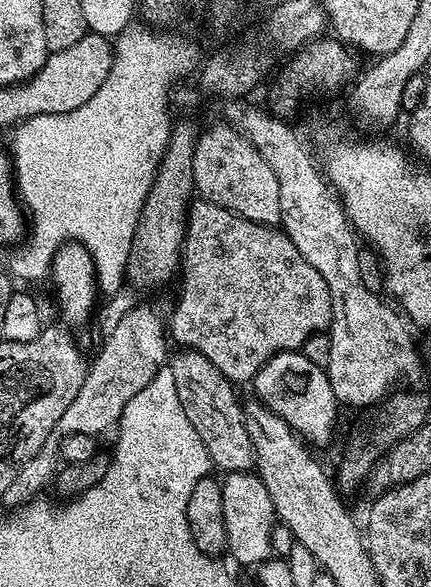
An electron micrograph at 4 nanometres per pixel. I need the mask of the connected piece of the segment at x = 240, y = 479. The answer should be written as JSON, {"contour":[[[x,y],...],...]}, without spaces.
{"contour":[[[253,471],[227,472],[221,477],[224,494],[224,530],[226,552],[238,564],[257,566],[271,555],[274,548],[276,517],[272,497],[264,482]]]}

